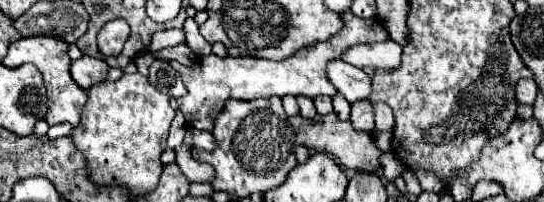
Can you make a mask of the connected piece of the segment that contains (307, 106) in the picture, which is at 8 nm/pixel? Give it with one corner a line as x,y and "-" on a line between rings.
297,96
297,102
299,102
299,108
301,108
299,114
303,114
305,118
313,118
313,116
317,114
311,98
307,98
307,96

